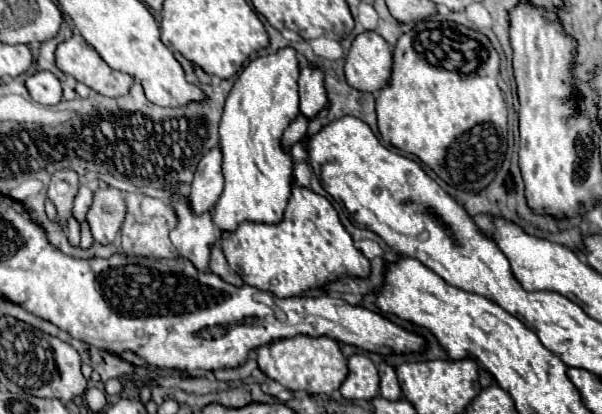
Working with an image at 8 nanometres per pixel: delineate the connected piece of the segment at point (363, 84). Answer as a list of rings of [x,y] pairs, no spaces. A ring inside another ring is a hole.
[[[375,30],[355,36],[347,58],[345,76],[349,86],[365,92],[383,88],[391,74],[391,46]]]

